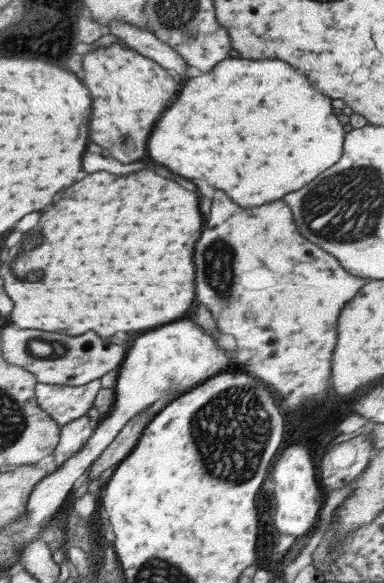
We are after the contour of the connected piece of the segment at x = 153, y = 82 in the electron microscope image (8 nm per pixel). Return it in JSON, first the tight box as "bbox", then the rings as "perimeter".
{"bbox":[83,42,177,163],"perimeter":[[[116,42],[83,54],[83,83],[93,101],[89,125],[91,139],[121,163],[133,163],[147,155],[147,139],[161,113],[177,97],[177,81],[156,61]]]}

